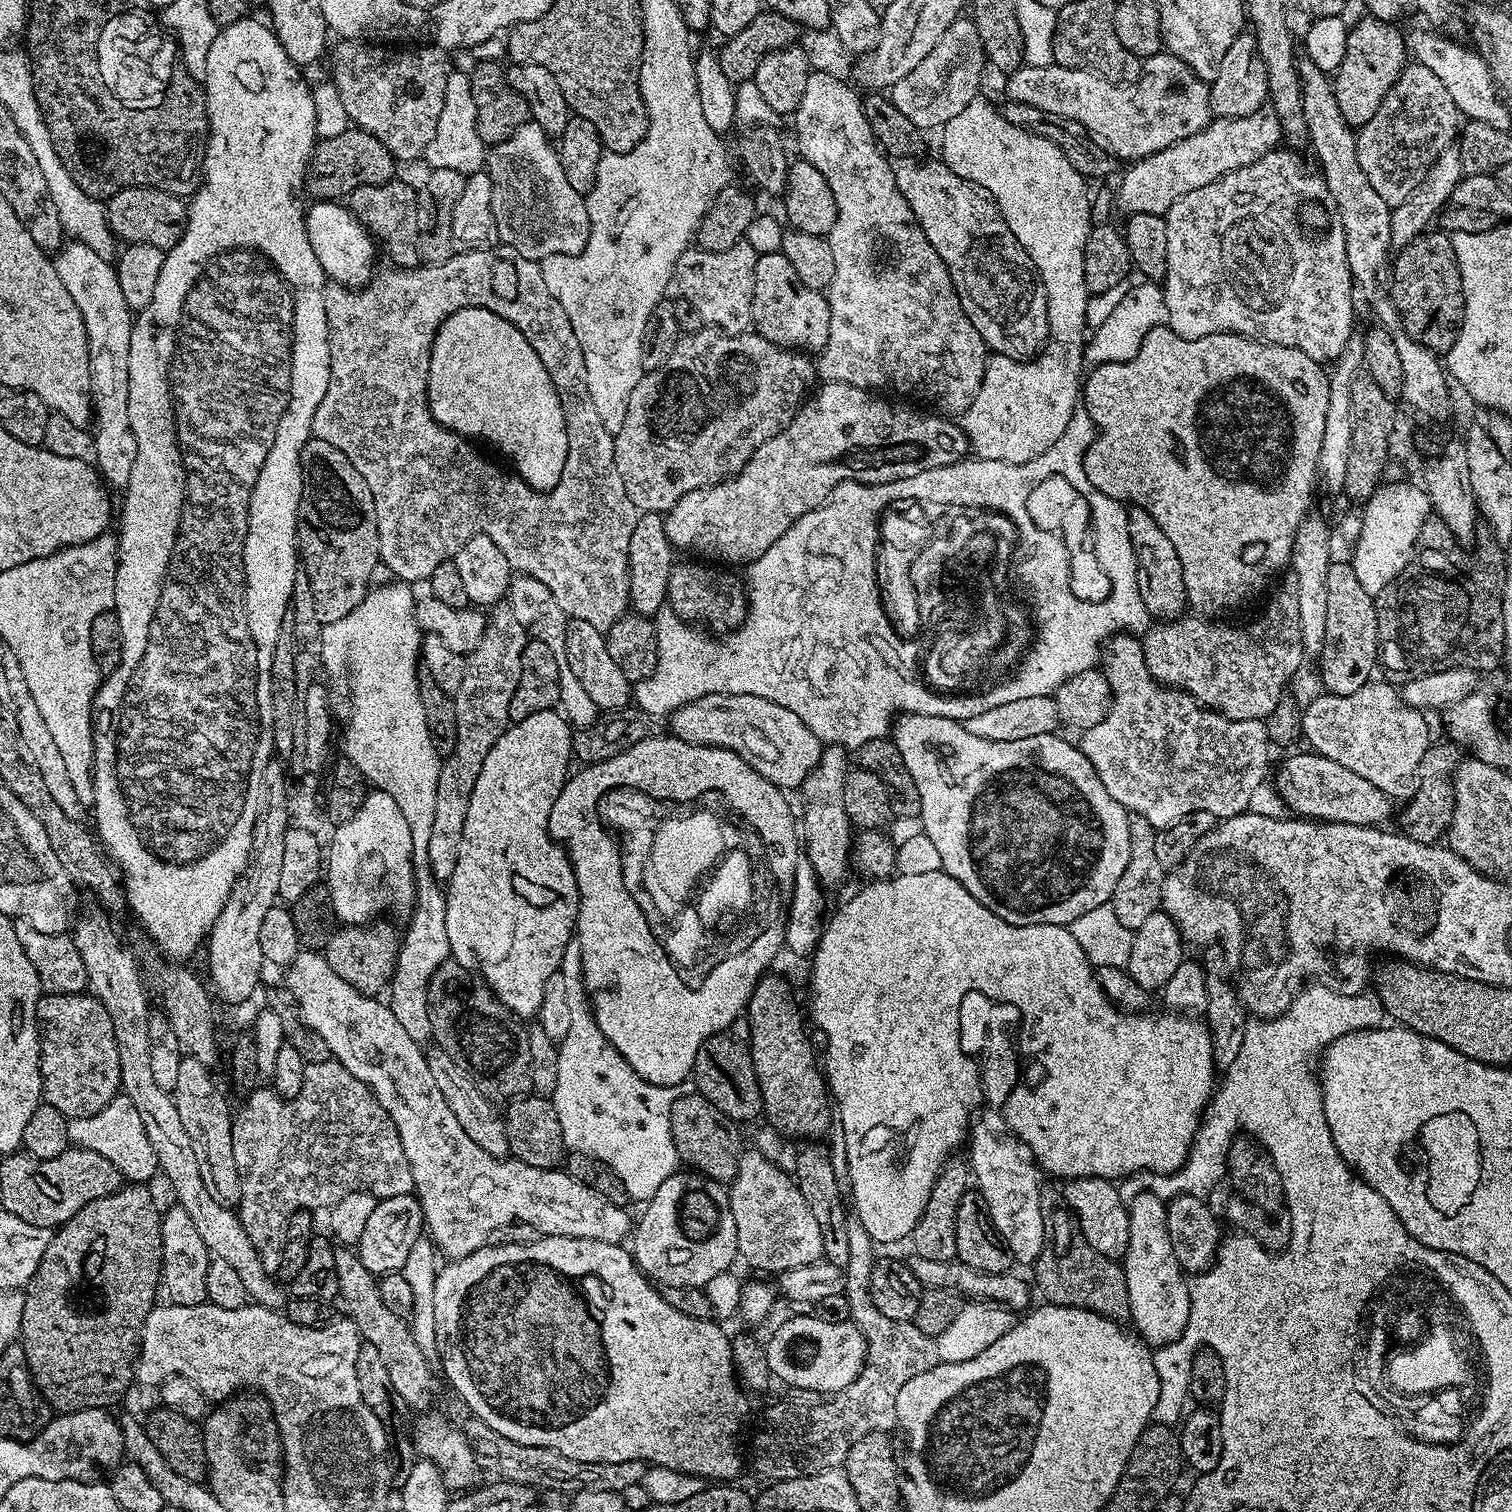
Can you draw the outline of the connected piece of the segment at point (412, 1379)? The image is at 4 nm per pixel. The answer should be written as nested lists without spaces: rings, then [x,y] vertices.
[[[348,1246],[334,1247],[334,1266],[338,1270],[339,1299],[348,1307],[347,1315],[356,1323],[363,1343],[378,1349],[382,1362],[386,1362],[386,1371],[390,1374],[390,1386],[397,1397],[409,1409],[420,1408],[428,1400],[428,1387],[431,1386],[432,1368],[428,1365],[429,1357],[414,1342],[409,1321],[405,1317],[393,1314],[382,1303],[382,1294],[378,1294],[377,1277],[366,1266],[362,1266],[359,1251]]]

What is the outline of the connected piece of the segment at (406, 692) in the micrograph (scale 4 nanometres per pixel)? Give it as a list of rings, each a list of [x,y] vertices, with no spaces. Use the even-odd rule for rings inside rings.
[[[391,582],[392,584],[384,584],[381,588],[373,587],[364,595],[364,600],[354,610],[350,610],[350,614],[346,614],[346,618],[338,618],[338,622],[330,622],[322,627],[322,638],[324,639],[324,663],[323,671],[329,672],[336,679],[336,684],[340,688],[348,688],[348,721],[344,724],[344,738],[342,745],[348,749],[350,753],[350,762],[364,775],[365,781],[373,789],[390,794],[390,798],[394,798],[394,802],[398,802],[398,810],[402,810],[402,815],[406,817],[406,826],[410,826],[410,838],[412,839],[412,865],[414,866],[414,874],[416,875],[416,907],[412,909],[410,919],[407,921],[408,929],[403,929],[402,939],[400,942],[400,953],[396,955],[396,971],[393,972],[390,981],[390,993],[392,992],[392,1000],[390,999],[390,1007],[394,1018],[398,1018],[398,1022],[406,1030],[406,1034],[410,1034],[410,1038],[421,1042],[432,1040],[432,1027],[430,1026],[430,1010],[428,1009],[428,987],[430,980],[434,974],[434,970],[438,970],[438,966],[442,966],[442,962],[450,959],[452,951],[450,950],[450,938],[446,938],[446,895],[445,889],[442,887],[441,881],[437,880],[436,876],[430,870],[430,830],[434,827],[434,801],[436,800],[438,791],[438,774],[442,757],[437,752],[436,747],[430,742],[430,730],[426,726],[426,710],[422,710],[422,698],[418,694],[418,661],[420,660],[420,642],[422,633],[416,624],[416,601],[411,596],[409,585],[404,582]]]

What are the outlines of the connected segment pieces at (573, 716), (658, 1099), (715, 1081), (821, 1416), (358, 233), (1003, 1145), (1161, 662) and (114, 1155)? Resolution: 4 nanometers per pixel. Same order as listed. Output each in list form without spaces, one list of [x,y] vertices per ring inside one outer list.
[[[516,574],[513,575],[512,583],[508,585],[506,602],[514,610],[518,622],[522,623],[529,637],[545,643],[550,649],[550,654],[554,655],[559,672],[560,703],[558,706],[565,720],[567,720],[569,725],[576,728],[591,727],[599,719],[600,710],[590,700],[590,694],[583,689],[583,685],[579,685],[578,678],[575,677],[574,672],[570,669],[570,664],[566,657],[566,626],[568,625],[569,617],[565,615],[562,606],[558,606],[558,601],[554,598],[554,594],[550,594],[550,590],[546,590],[546,586],[542,586],[542,582],[538,582],[538,578]]]
[[[574,938],[566,946],[559,971],[562,978],[566,978],[570,1034],[566,1034],[566,1038],[558,1044],[558,1086],[554,1086],[554,1094],[550,1099],[558,1114],[558,1122],[562,1122],[564,1147],[568,1152],[590,1154],[610,1166],[610,1170],[614,1170],[614,1174],[622,1178],[622,1186],[626,1186],[629,1197],[633,1201],[646,1202],[658,1190],[658,1186],[666,1182],[666,1178],[678,1171],[674,1138],[670,1134],[670,1110],[676,1099],[682,1095],[681,1089],[676,1086],[664,1088],[661,1084],[644,1080],[602,1034],[592,1005],[588,1003],[588,991],[584,988],[582,974],[582,950],[580,943]]]
[[[736,1019],[729,1028],[715,1032],[713,1036],[706,1038],[706,1042],[702,1042],[694,1058],[691,1079],[696,1080],[695,1091],[714,1102],[714,1106],[718,1106],[718,1110],[722,1110],[722,1114],[726,1114],[731,1120],[743,1122],[763,1113],[762,1090],[754,1074],[752,1039],[747,1019]]]
[[[849,1219],[846,1234],[850,1241],[850,1262],[842,1270],[843,1294],[850,1302],[852,1320],[865,1336],[868,1352],[865,1354],[864,1368],[848,1388],[825,1399],[825,1404],[809,1412],[800,1404],[776,1404],[765,1410],[764,1421],[752,1436],[750,1464],[768,1482],[804,1478],[839,1468],[846,1454],[850,1454],[850,1446],[854,1446],[858,1438],[866,1438],[866,1434],[871,1432],[891,1433],[897,1427],[898,1390],[902,1390],[910,1378],[918,1378],[918,1374],[926,1374],[926,1370],[940,1363],[933,1337],[922,1334],[915,1323],[886,1318],[886,1314],[874,1306],[870,1294],[870,1274],[876,1265],[878,1253],[862,1222]]]
[[[318,200],[307,205],[304,221],[310,247],[314,249],[314,255],[318,257],[325,277],[355,289],[363,288],[372,279],[377,267],[378,245],[352,213],[351,207],[335,200]]]
[[[996,1114],[993,1120],[977,1119],[970,1128],[970,1139],[967,1141],[966,1159],[970,1165],[970,1176],[974,1181],[975,1191],[986,1202],[988,1217],[994,1222],[994,1226],[1000,1231],[1000,1238],[1004,1242],[1008,1253],[1012,1255],[1017,1265],[1035,1265],[1036,1259],[1044,1249],[1044,1210],[1045,1205],[1040,1204],[1040,1188],[1036,1185],[1036,1172],[1038,1165],[1032,1159],[1032,1151],[1012,1132],[1003,1115]]]
[[[1295,579],[1288,581],[1273,594],[1257,620],[1241,628],[1231,628],[1224,622],[1213,622],[1199,614],[1185,614],[1175,620],[1156,622],[1143,633],[1144,657],[1150,674],[1170,688],[1189,692],[1204,707],[1220,712],[1231,720],[1264,720],[1286,694],[1292,675],[1306,660],[1302,646],[1302,629],[1298,622],[1298,590]]]
[[[118,1094],[98,1114],[90,1118],[78,1118],[68,1122],[68,1139],[75,1147],[94,1150],[102,1154],[114,1166],[118,1166],[121,1177],[128,1182],[148,1182],[152,1175],[157,1175],[158,1165],[154,1146],[146,1136],[146,1126],[142,1126],[142,1117],[134,1110],[134,1102],[123,1094]]]

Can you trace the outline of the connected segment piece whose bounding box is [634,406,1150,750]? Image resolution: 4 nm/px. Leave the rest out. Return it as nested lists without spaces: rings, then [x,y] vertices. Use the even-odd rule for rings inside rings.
[[[1078,406],[1062,438],[1058,438],[1048,452],[1030,462],[1015,464],[965,458],[950,466],[934,466],[934,470],[922,470],[922,474],[914,474],[914,478],[895,480],[889,484],[859,484],[857,480],[847,480],[834,486],[827,502],[802,514],[802,518],[794,521],[790,530],[786,530],[786,534],[782,534],[782,538],[778,538],[778,542],[774,542],[762,558],[747,565],[746,619],[739,628],[725,635],[728,636],[725,640],[711,640],[707,631],[693,626],[671,610],[656,613],[658,666],[650,678],[635,681],[635,707],[653,718],[659,718],[667,717],[686,706],[686,702],[694,702],[706,694],[754,694],[758,698],[778,702],[778,706],[786,706],[786,710],[794,710],[794,714],[798,714],[798,718],[802,718],[802,722],[806,722],[806,726],[810,726],[810,730],[814,730],[825,745],[840,745],[844,749],[855,750],[874,738],[887,737],[894,717],[900,713],[917,712],[963,722],[974,718],[974,714],[982,714],[1005,702],[1052,696],[1056,688],[1074,674],[1096,668],[1102,656],[1102,645],[1113,636],[1127,632],[1140,634],[1150,624],[1148,611],[1138,590],[1136,559],[1130,542],[1125,505],[1094,490],[1094,486],[1090,486],[1090,478],[1086,478],[1084,453],[1096,434],[1096,423],[1083,406]],[[896,496],[924,496],[924,500],[932,503],[992,504],[992,508],[1004,508],[1004,512],[1020,524],[1024,557],[1019,570],[1036,596],[1040,641],[1031,656],[1022,656],[1012,674],[1014,682],[998,688],[996,694],[980,700],[982,680],[962,682],[962,696],[966,696],[968,702],[948,702],[948,690],[954,687],[953,683],[918,686],[911,674],[899,674],[896,678],[883,680],[881,667],[870,666],[870,662],[866,662],[870,652],[870,647],[866,645],[870,642],[864,628],[874,628],[874,624],[885,622],[884,617],[880,616],[880,604],[876,604],[876,584],[872,584],[872,536],[876,536],[876,512],[880,512],[880,504]],[[938,686],[944,690],[944,702],[938,700]]]

